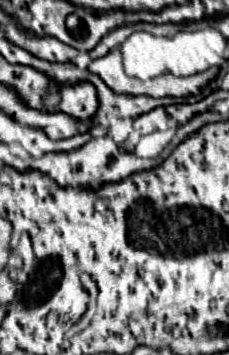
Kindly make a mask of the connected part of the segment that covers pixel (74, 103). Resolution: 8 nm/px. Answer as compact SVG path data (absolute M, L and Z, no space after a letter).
M90 82L58 88L58 94L60 94L60 104L56 112L70 114L72 118L78 118L78 120L90 120L98 110L96 88Z

